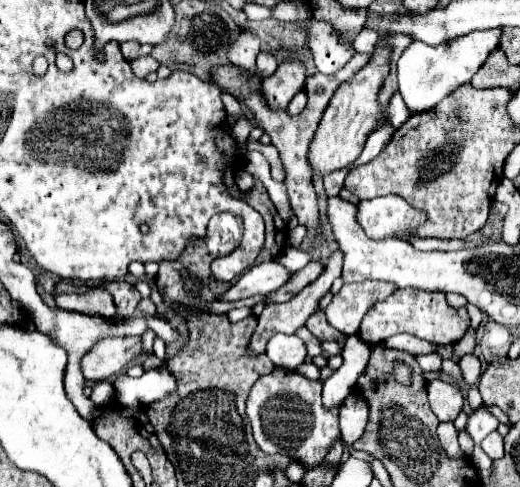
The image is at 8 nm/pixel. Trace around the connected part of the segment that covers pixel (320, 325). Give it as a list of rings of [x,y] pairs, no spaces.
[[[315,312],[315,314],[307,320],[307,324],[305,324],[305,326],[311,330],[311,334],[319,336],[321,340],[339,340],[339,342],[345,342],[345,340],[347,340],[347,336],[345,336],[345,334],[341,334],[341,332],[333,330],[333,328],[327,324],[327,320],[325,320],[325,314],[323,314],[323,312]]]

